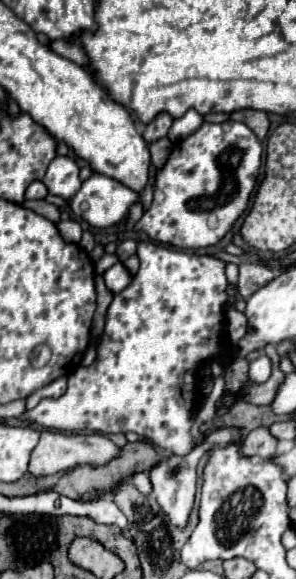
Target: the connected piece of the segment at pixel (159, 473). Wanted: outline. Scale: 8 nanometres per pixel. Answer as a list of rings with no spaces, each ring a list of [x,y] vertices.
[[[229,428],[215,430],[215,432],[207,434],[207,438],[197,448],[193,448],[187,456],[171,456],[169,460],[163,458],[163,462],[159,462],[159,466],[155,466],[155,470],[149,470],[149,478],[151,478],[151,484],[153,484],[153,494],[157,496],[157,502],[165,510],[165,514],[169,516],[171,524],[175,524],[175,526],[185,526],[187,524],[189,512],[193,508],[193,496],[196,494],[197,462],[201,460],[201,456],[207,450],[211,450],[211,446],[225,446],[227,442],[231,442],[237,436],[239,436],[239,430],[229,430]]]

